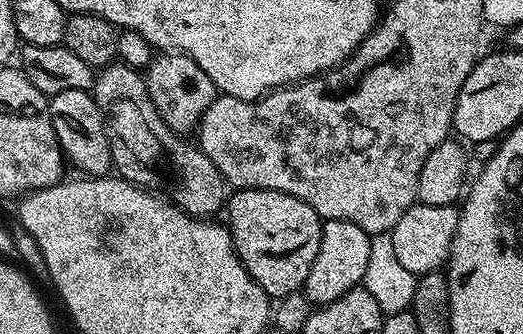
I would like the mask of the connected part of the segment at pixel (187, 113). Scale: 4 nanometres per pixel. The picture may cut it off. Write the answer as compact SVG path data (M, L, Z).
M162 52L155 55L144 74L149 95L165 122L176 133L186 136L193 131L199 118L214 102L218 91L211 77L194 60L181 52Z

